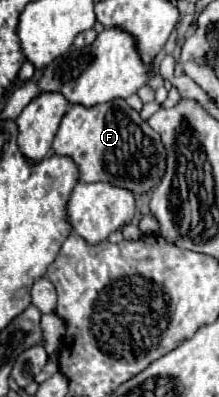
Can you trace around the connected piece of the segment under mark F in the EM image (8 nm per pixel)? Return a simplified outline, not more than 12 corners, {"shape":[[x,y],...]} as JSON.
{"shape":[[123,99],[71,105],[53,153],[135,195],[165,177],[161,137]]}

